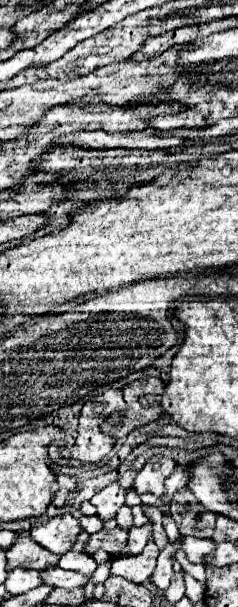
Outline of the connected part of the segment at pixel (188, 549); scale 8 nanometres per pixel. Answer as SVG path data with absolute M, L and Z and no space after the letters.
M184 537L184 553L188 561L202 563L208 553L212 553L214 543L207 538Z

